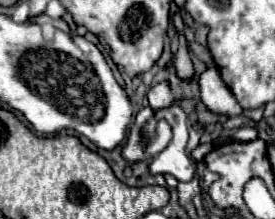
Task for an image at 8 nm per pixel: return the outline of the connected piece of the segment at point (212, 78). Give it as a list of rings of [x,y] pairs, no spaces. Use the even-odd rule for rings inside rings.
[[[207,68],[205,72],[201,72],[199,92],[205,108],[217,116],[239,116],[243,112],[233,92],[219,78],[217,68]]]

